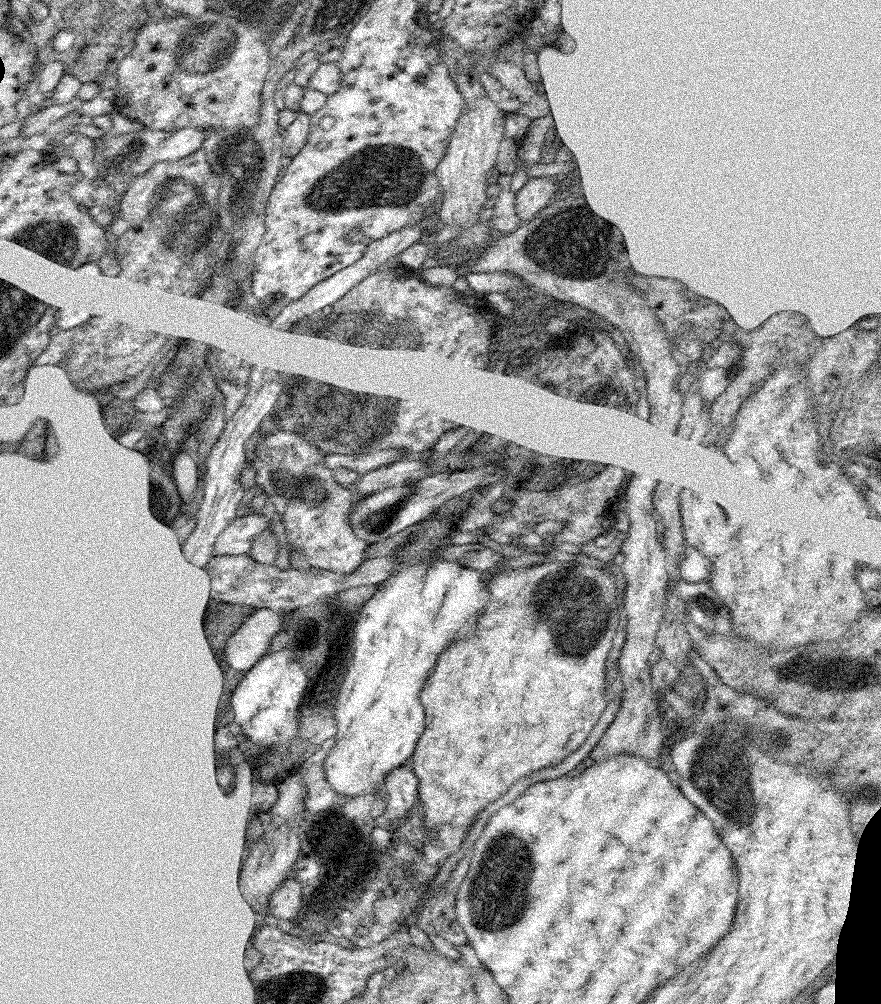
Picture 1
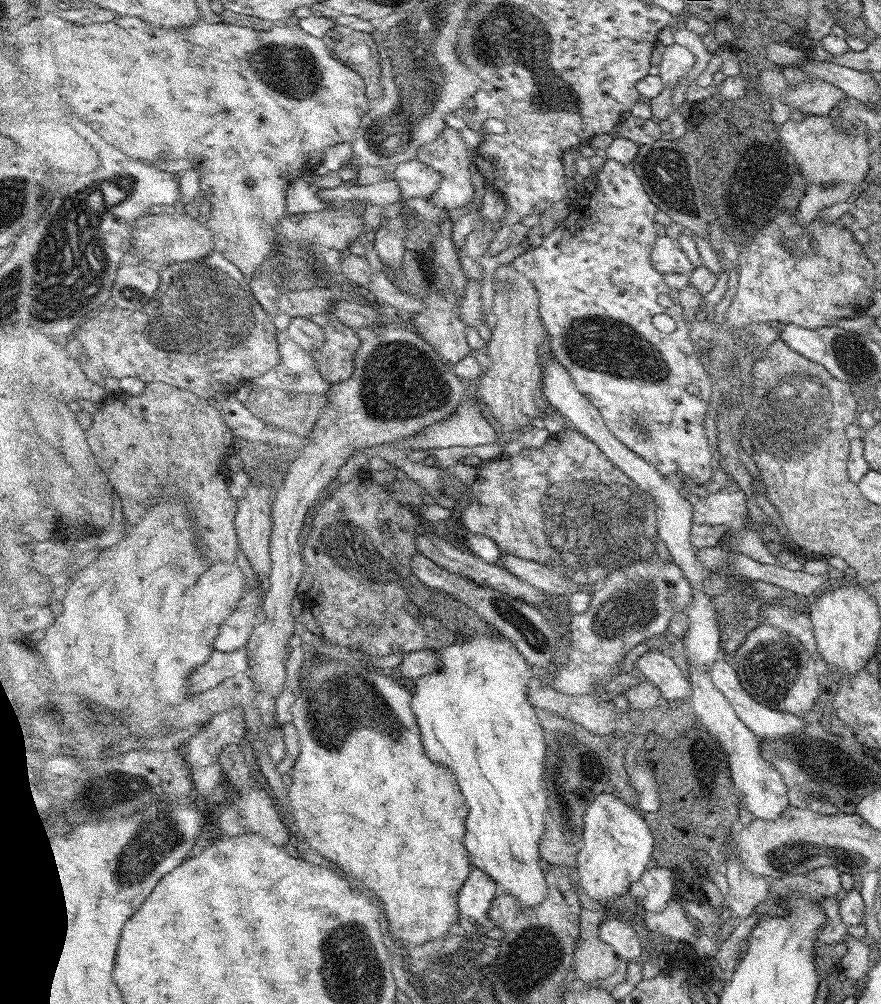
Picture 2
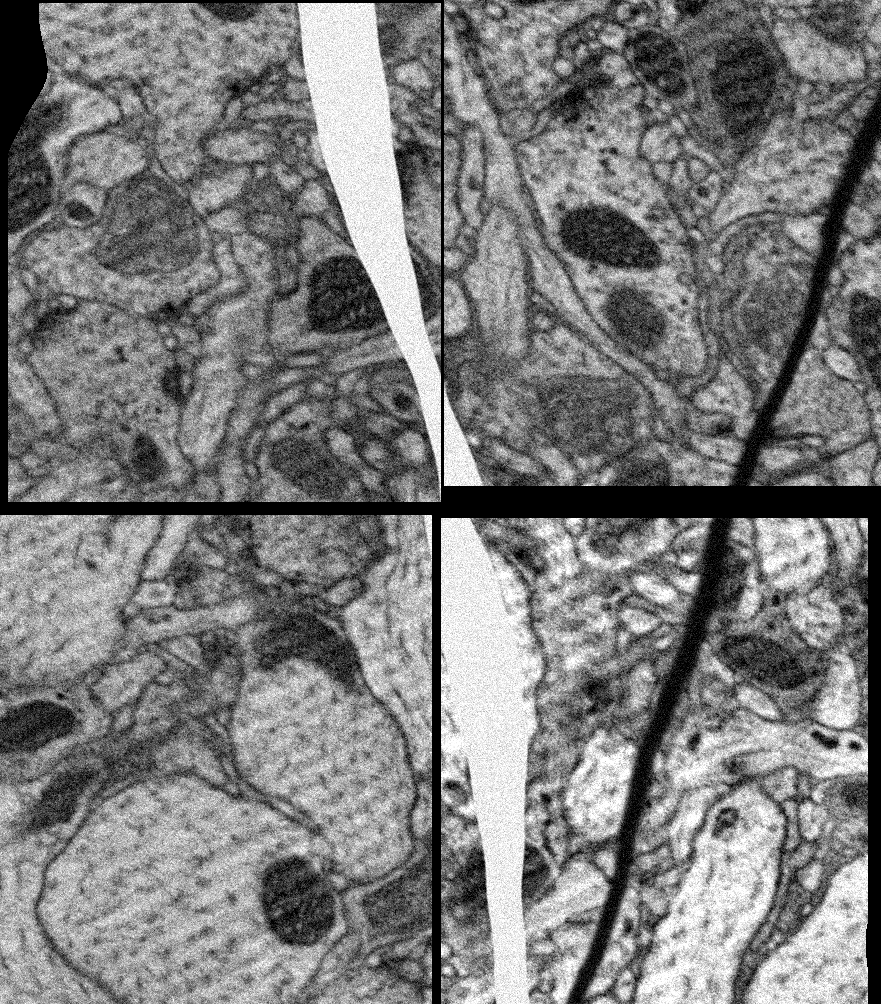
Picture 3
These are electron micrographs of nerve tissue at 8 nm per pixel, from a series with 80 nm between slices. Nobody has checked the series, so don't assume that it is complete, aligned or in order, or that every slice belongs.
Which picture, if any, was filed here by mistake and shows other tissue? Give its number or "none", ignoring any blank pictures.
none

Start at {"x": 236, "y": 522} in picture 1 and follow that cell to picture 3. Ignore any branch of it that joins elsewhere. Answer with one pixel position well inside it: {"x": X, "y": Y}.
{"x": 653, "y": 589}

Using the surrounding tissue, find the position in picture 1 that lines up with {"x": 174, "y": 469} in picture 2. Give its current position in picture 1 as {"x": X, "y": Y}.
{"x": 779, "y": 376}

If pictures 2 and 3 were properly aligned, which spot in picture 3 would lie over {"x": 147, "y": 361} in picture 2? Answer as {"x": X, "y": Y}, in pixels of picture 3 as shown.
{"x": 89, "y": 277}

